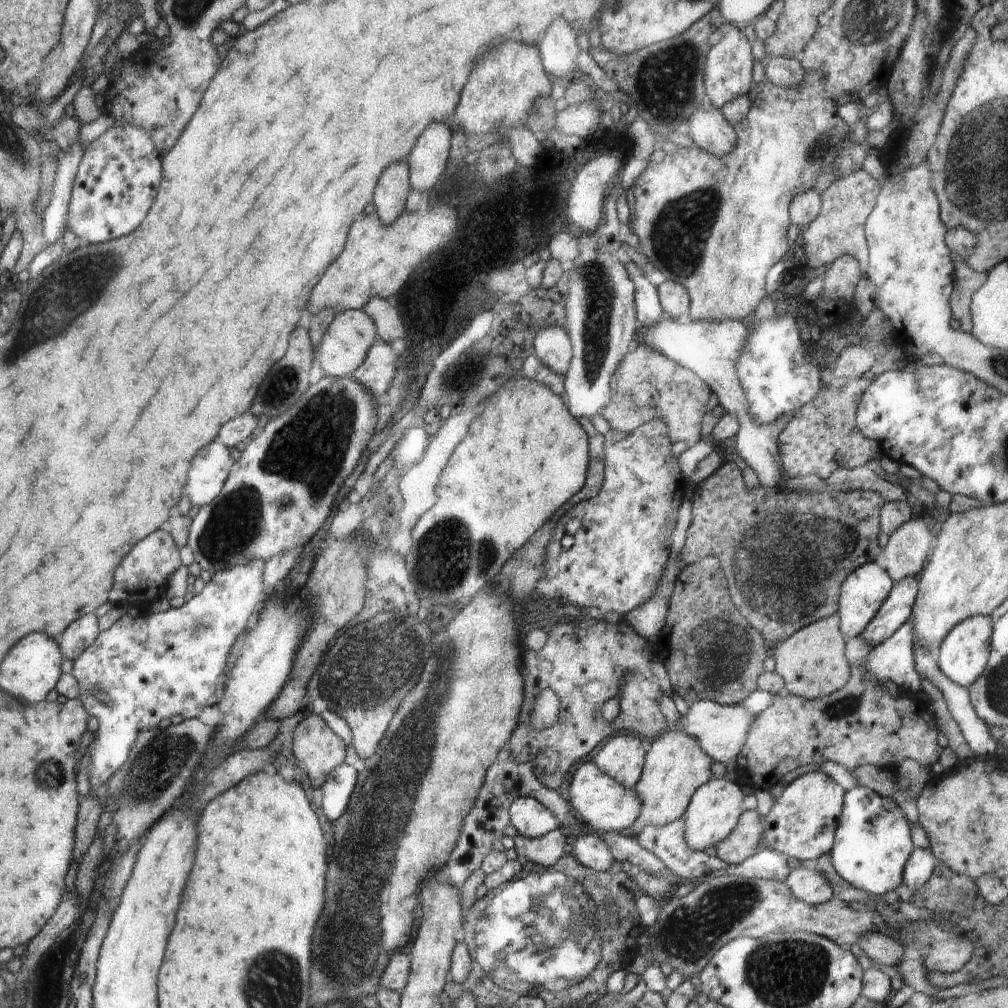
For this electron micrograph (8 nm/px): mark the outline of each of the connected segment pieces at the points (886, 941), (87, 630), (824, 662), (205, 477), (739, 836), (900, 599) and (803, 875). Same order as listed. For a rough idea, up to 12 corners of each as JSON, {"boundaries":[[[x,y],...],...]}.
{"boundaries":[[[868,932],[858,944],[889,972],[904,949],[890,934]],[[95,614],[80,618],[59,641],[65,658],[83,656],[99,633]],[[839,615],[773,644],[775,672],[806,699],[850,677]],[[220,440],[194,460],[186,488],[201,509],[222,494],[235,463]],[[745,811],[735,831],[716,846],[717,858],[741,864],[754,854],[762,826]],[[898,580],[860,636],[873,648],[914,611],[919,581]],[[810,862],[794,865],[785,880],[807,904],[834,898],[831,882]]]}

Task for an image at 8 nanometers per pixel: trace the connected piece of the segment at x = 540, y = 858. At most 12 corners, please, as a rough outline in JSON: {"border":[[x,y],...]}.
{"border":[[564,829],[514,838],[520,859],[551,867],[569,852]]}

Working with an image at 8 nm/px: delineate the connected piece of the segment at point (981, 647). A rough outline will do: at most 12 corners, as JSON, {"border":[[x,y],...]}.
{"border":[[972,616],[935,650],[940,672],[971,687],[987,671],[993,621]]}

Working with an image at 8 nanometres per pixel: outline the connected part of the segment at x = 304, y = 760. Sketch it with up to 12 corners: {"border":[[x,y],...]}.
{"border":[[316,712],[294,729],[292,750],[315,790],[346,758]]}

